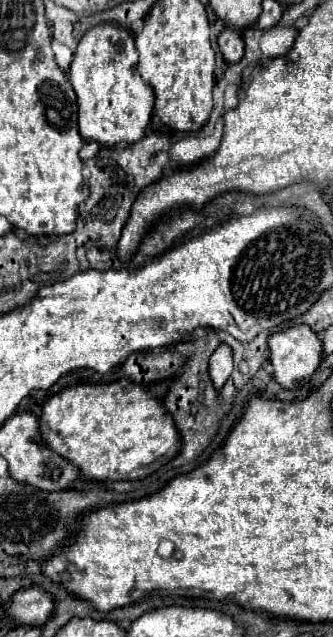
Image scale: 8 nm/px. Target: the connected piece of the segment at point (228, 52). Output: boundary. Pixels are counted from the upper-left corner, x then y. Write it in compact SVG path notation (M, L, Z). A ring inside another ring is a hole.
M223 29L219 35L219 49L227 63L237 63L243 57L243 37L237 29Z

